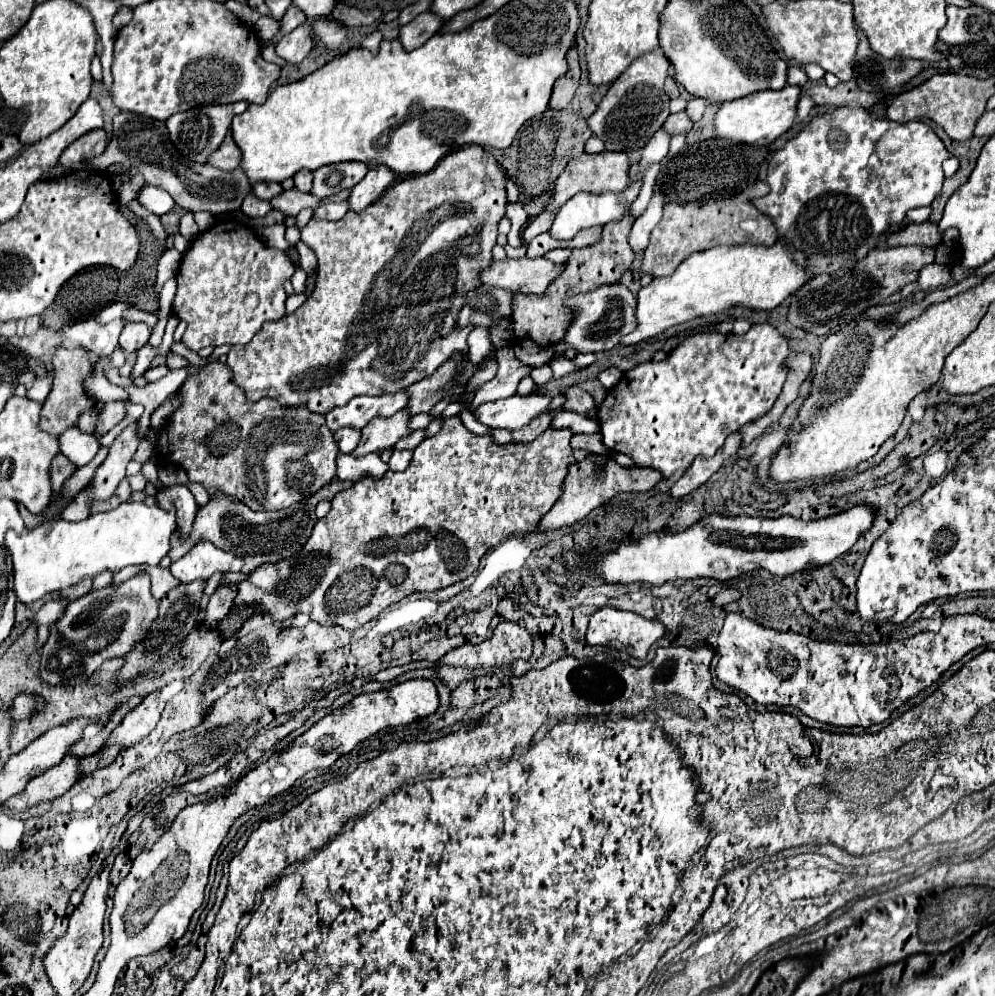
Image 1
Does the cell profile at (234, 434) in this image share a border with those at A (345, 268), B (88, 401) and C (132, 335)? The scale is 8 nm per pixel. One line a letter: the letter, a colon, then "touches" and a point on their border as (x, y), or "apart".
A: touches (277, 401)
B: apart
C: apart

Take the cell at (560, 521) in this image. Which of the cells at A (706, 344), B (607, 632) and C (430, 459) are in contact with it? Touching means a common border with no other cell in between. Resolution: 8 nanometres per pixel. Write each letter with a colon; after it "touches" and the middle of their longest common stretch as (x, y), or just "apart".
A: touches (651, 467)
B: apart
C: touches (560, 495)

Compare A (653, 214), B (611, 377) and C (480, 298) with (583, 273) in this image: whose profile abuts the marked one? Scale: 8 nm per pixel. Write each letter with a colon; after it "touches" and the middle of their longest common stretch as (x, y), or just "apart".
A: touches (629, 237)
B: apart
C: touches (512, 305)

